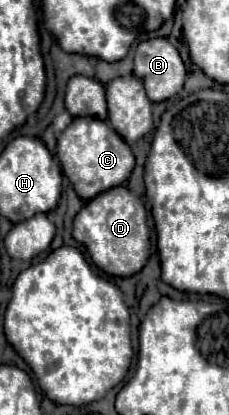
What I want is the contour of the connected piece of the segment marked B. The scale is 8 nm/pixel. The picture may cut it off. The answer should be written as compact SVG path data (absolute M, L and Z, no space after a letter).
M156 37L138 43L134 75L142 79L148 99L160 103L182 91L187 71L176 47L168 39Z

